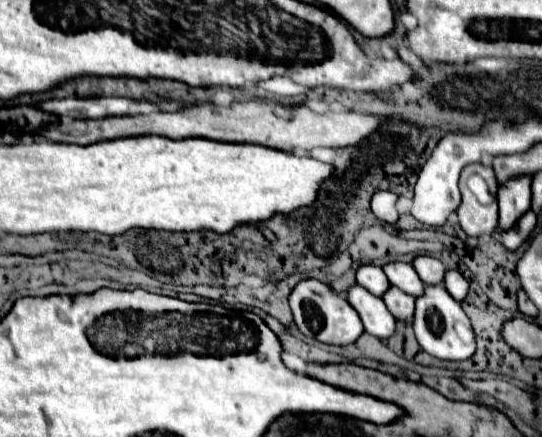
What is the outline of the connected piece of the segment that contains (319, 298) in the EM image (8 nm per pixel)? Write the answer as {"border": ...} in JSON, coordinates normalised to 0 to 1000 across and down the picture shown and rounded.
{"border":[[[583,638],[554,643],[542,666],[535,670],[535,707],[542,716],[542,739],[554,753],[557,767],[579,771],[590,785],[609,789],[646,789],[653,785],[668,762],[668,735],[661,716],[642,698],[635,680],[624,680],[613,670],[613,661]]]}

